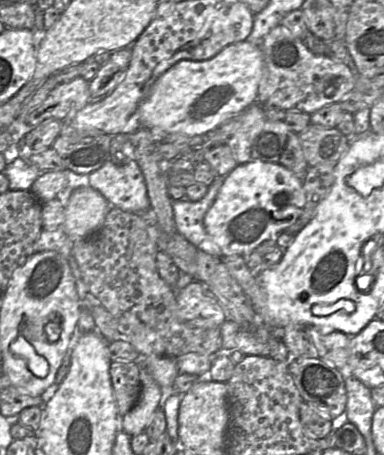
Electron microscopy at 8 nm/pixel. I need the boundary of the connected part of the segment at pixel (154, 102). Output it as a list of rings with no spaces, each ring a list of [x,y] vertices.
[[[248,40],[230,44],[208,60],[181,60],[155,81],[147,97],[139,105],[136,110],[139,124],[141,128],[148,129],[153,137],[164,137],[169,134],[188,136],[210,134],[219,125],[256,103],[262,74],[261,47]]]

